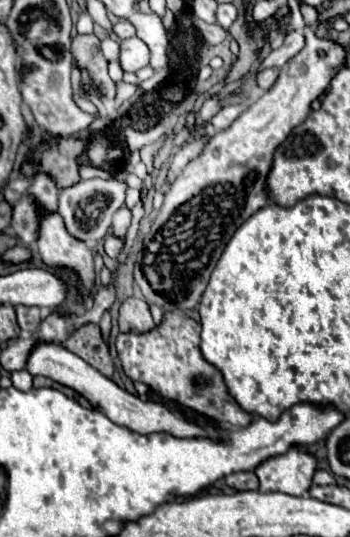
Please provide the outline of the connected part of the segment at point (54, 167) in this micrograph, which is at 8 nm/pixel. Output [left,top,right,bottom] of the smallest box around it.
[36,139,86,189]

